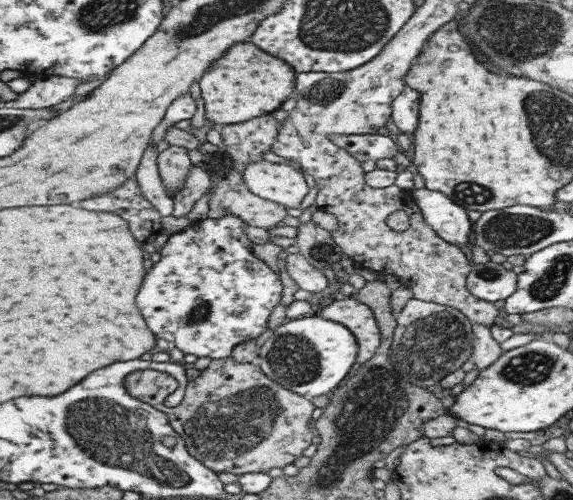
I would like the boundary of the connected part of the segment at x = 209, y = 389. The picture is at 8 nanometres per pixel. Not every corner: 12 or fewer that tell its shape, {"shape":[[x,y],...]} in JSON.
{"shape":[[233,356],[184,401],[169,373],[124,377],[218,473],[293,464],[317,434],[309,398]]}

